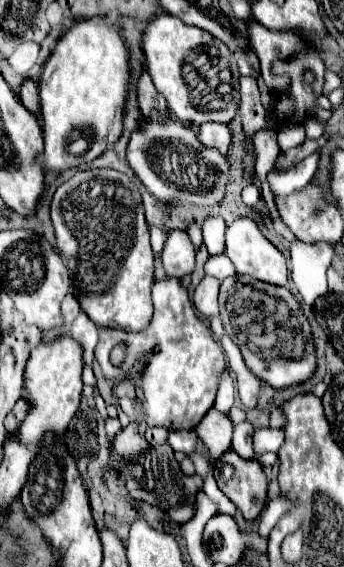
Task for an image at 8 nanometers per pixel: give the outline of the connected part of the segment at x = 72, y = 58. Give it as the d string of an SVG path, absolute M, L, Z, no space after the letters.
M92 17L92 19L80 19L74 21L72 27L60 35L56 41L44 69L42 79L38 83L40 89L40 107L42 107L42 129L44 129L44 155L40 157L40 163L46 169L52 171L66 171L72 167L78 167L78 155L70 153L72 141L80 137L80 143L86 145L80 151L80 163L90 163L92 159L100 157L106 149L108 131L112 127L112 141L120 137L122 131L122 117L124 117L124 99L128 95L128 79L130 79L130 65L128 65L128 47L124 43L124 37L118 29L106 23L104 17Z

